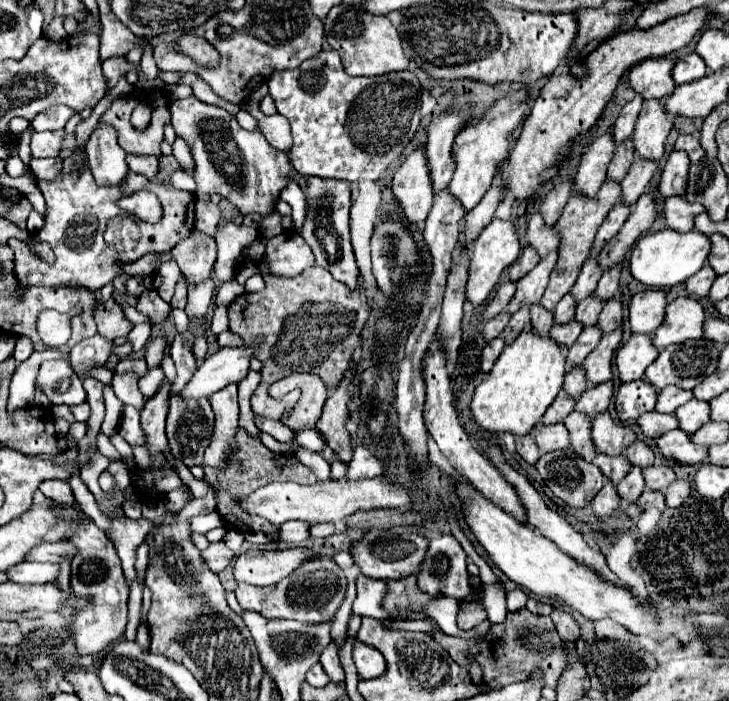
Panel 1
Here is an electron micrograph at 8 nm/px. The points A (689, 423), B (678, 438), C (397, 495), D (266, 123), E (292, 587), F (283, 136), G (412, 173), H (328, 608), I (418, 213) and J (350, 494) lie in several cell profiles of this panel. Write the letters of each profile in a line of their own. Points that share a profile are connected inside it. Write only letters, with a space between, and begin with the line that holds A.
A
B
C J
D F
E H
G I

